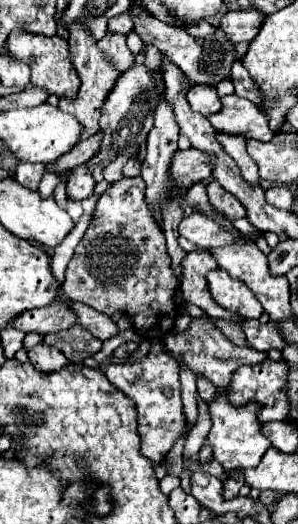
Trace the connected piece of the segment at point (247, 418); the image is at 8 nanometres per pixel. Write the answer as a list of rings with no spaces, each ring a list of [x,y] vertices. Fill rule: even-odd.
[[[216,395],[208,403],[212,429],[210,429],[204,445],[214,449],[214,459],[224,467],[224,471],[256,467],[260,463],[262,455],[266,453],[266,449],[270,449],[270,441],[260,433],[260,421],[256,419],[258,407],[260,405],[252,403],[252,401],[242,407],[234,407],[224,395]]]

